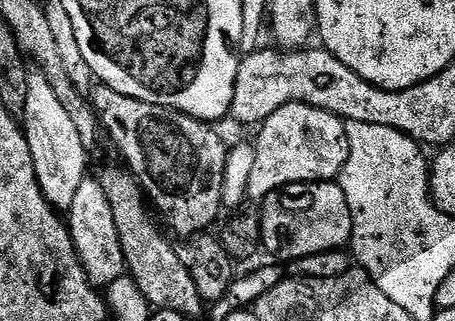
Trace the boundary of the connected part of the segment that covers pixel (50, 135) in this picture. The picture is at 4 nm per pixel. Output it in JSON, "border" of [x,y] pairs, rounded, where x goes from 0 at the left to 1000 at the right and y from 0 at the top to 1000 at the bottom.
{"border":[[[79,218],[75,231],[66,224],[55,234],[44,380],[48,414],[68,467],[70,520],[77,523],[79,558],[86,567],[86,586],[95,598],[97,620],[116,651],[145,660],[156,642],[178,567],[189,555],[191,536],[187,530],[193,470],[182,455],[176,417],[171,417],[167,396],[160,389],[160,377],[152,371],[152,358],[147,358],[123,296],[119,296],[116,268],[103,249],[95,221]]]}

